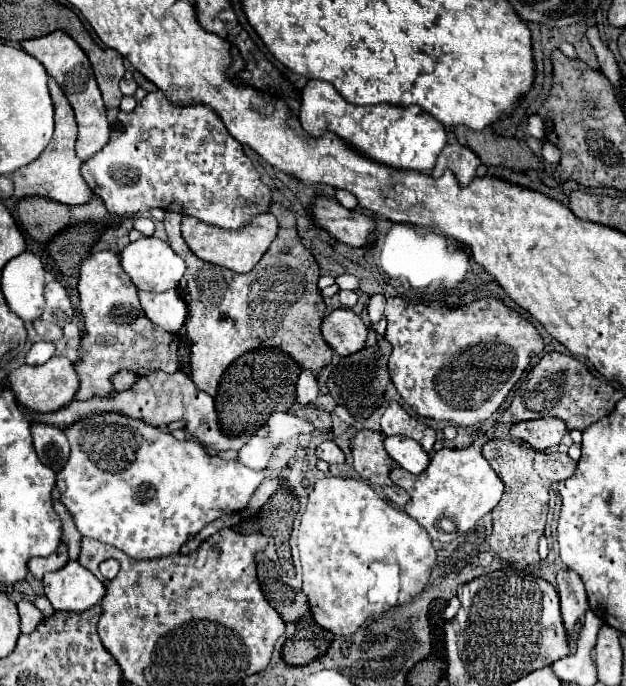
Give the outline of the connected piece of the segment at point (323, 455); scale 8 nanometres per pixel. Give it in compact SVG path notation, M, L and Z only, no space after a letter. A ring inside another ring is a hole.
M322 441L318 445L318 459L328 463L344 463L344 453L334 441Z

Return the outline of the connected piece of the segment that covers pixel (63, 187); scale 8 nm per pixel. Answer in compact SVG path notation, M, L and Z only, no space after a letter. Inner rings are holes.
M54 79L48 81L48 87L50 87L52 101L54 101L54 111L56 111L56 131L54 131L52 141L40 153L38 159L34 159L30 165L26 165L26 167L22 167L22 169L12 173L14 197L22 199L22 197L38 195L38 197L50 197L52 201L64 203L64 205L84 205L84 203L90 201L92 191L86 185L86 181L82 179L82 175L80 175L82 161L74 153L74 143L76 143L74 111L72 111L72 105L68 103L66 95L62 93L60 85Z

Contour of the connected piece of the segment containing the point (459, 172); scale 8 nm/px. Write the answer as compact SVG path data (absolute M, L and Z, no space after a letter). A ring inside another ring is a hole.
M452 143L446 145L432 169L434 177L440 177L446 169L450 169L456 179L460 181L460 185L468 185L474 177L476 177L476 167L480 165L480 159L474 151L470 151L468 147L460 145L460 143Z

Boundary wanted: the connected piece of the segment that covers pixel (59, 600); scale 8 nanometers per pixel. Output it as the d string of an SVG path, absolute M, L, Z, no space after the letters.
M68 561L62 569L46 573L42 583L54 609L64 611L86 611L100 603L106 591L102 581L78 561Z

